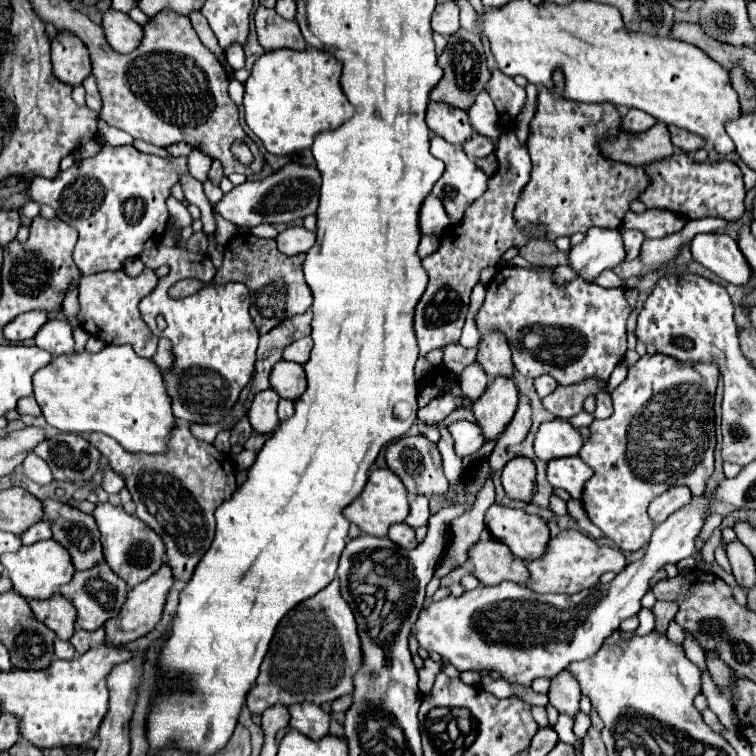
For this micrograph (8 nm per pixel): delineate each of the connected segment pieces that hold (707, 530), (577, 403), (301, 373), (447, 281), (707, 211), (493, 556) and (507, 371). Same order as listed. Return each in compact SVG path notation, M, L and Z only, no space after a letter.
M711 514L711 516L706 520L699 537L706 541L711 536L713 530L721 524L722 520L723 517L719 514Z
M587 380L587 384L559 386L555 392L543 398L543 406L557 418L573 418L583 410L583 400L587 400L591 392L597 394L599 390L605 390L605 388L607 384L599 384L599 388L595 388L591 380Z
M279 360L269 380L271 388L285 400L297 400L305 392L305 370L301 364Z
M505 130L499 136L499 146L495 156L499 168L489 178L487 192L467 208L461 224L447 228L447 232L441 238L439 250L423 258L423 268L429 274L429 284L419 304L415 306L415 334L419 344L419 358L415 364L417 382L425 380L433 368L425 358L427 352L459 342L461 328L465 324L467 310L469 310L469 294L473 286L479 282L481 270L487 266L497 266L501 262L503 252L509 250L511 246L521 248L533 238L543 238L547 232L545 224L529 224L527 228L519 228L513 218L515 204L523 188L527 186L531 174L531 160L527 148L519 144L513 130Z
M679 154L669 156L665 160L653 162L645 166L651 186L639 198L647 208L661 208L681 214L687 220L699 220L707 216L717 216L725 220L739 220L745 214L745 186L743 186L743 172L733 162L693 162L691 156Z
M479 540L469 550L469 560L475 566L475 576L485 586L495 586L505 580L525 584L529 580L529 570L525 562L511 554L511 550L499 540Z
M489 334L479 342L477 352L477 364L485 370L489 380L497 376L513 378L515 366L511 362L511 350L507 346L507 340L501 334Z

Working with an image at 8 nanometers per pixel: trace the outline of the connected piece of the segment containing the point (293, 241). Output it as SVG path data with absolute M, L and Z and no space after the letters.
M291 226L287 230L283 230L277 238L277 248L287 254L287 256L295 256L301 252L309 252L317 240L315 232L309 232L303 226Z

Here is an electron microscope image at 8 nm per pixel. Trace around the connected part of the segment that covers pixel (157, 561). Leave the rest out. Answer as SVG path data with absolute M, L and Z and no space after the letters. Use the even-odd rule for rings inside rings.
M103 502L103 504L97 504L93 518L97 520L97 526L101 532L105 562L115 574L121 576L121 580L127 582L129 588L135 588L137 584L145 582L161 568L163 556L165 556L163 540L149 526L145 526L137 516L129 516L121 506Z

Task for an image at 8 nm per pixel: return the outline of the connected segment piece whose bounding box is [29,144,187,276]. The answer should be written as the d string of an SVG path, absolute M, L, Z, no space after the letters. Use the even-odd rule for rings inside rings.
M103 144L101 152L93 158L79 160L69 170L59 172L55 178L35 178L29 186L29 196L47 204L55 210L57 218L71 224L79 232L79 240L73 252L73 260L81 274L95 274L105 270L121 270L123 262L129 256L139 256L145 250L145 244L163 236L169 214L165 200L171 196L171 188L179 182L181 174L187 172L187 158L161 158L151 154L141 154L133 146L109 146ZM79 168L83 168L83 176L87 176L87 184L79 184Z

